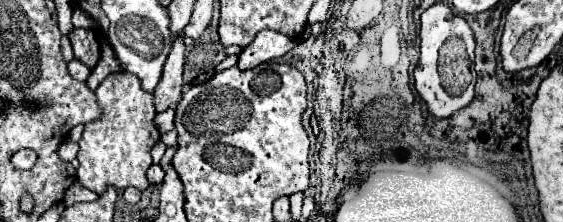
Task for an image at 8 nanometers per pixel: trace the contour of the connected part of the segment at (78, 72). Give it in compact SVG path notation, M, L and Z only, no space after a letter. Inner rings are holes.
M75 58L69 62L69 74L71 74L73 78L85 82L87 76L89 76L89 72L91 72L91 70L89 70L83 62L79 62L79 60L75 60Z

